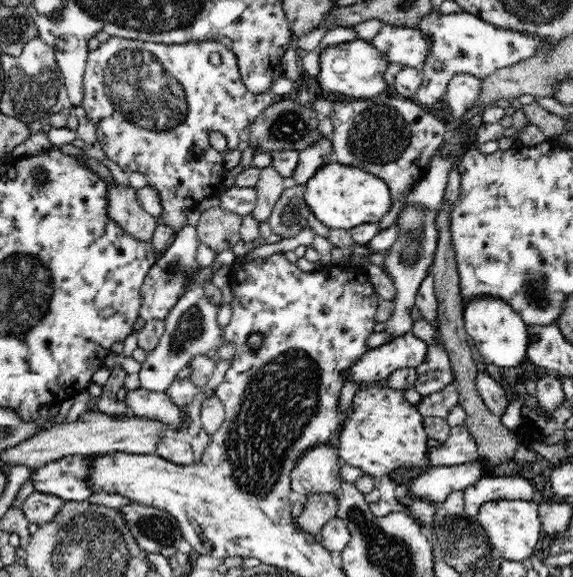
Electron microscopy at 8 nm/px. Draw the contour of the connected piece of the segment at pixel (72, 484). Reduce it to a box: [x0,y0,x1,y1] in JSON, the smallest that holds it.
[30,455,94,501]

